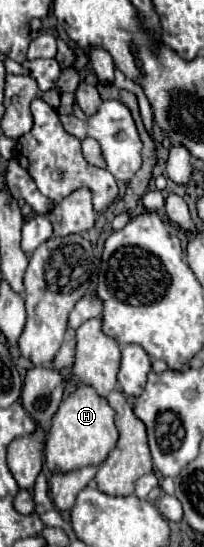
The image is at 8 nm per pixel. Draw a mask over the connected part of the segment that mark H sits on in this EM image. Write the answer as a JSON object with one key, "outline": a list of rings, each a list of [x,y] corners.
{"outline":[[[81,386],[61,402],[57,414],[53,416],[49,440],[45,446],[47,466],[53,474],[73,472],[85,466],[99,466],[117,446],[117,438],[119,434],[115,426],[115,412],[107,404],[107,400],[99,398],[99,394],[91,390],[91,386]]]}

